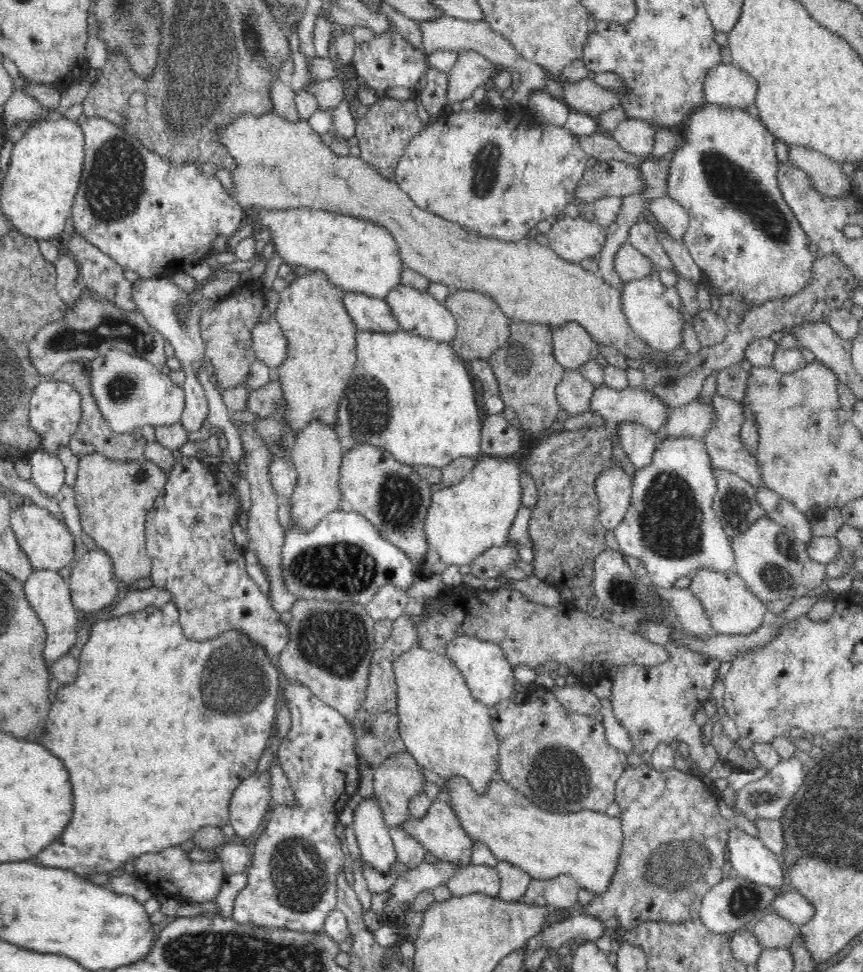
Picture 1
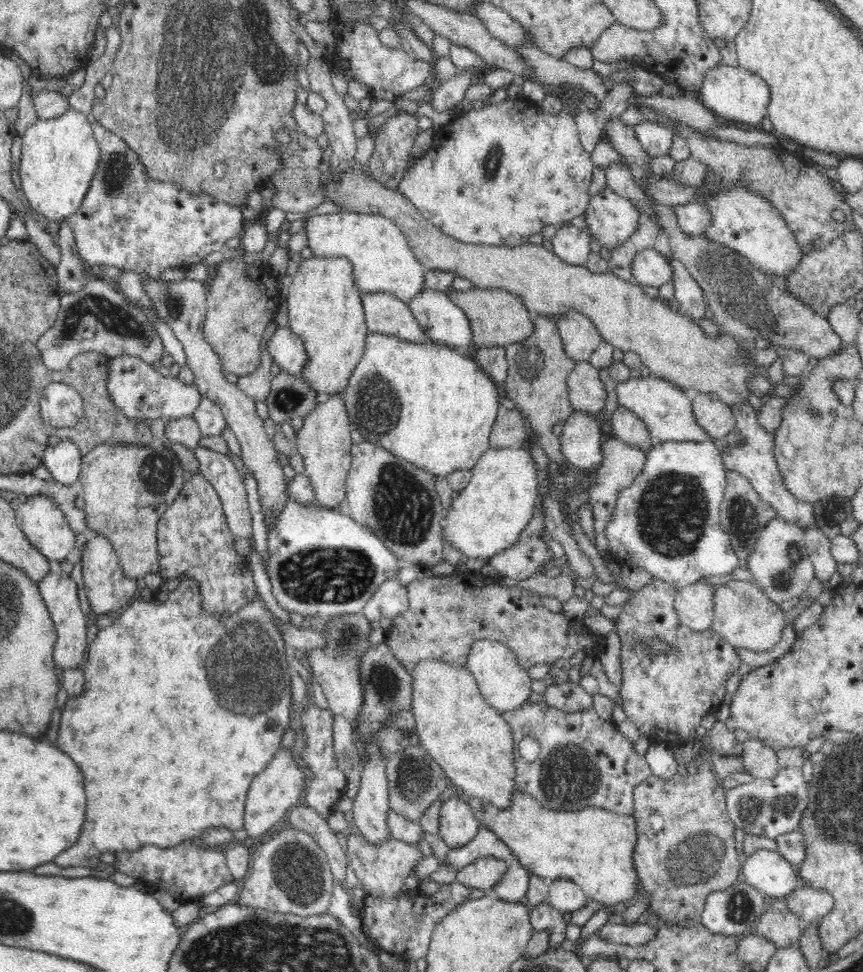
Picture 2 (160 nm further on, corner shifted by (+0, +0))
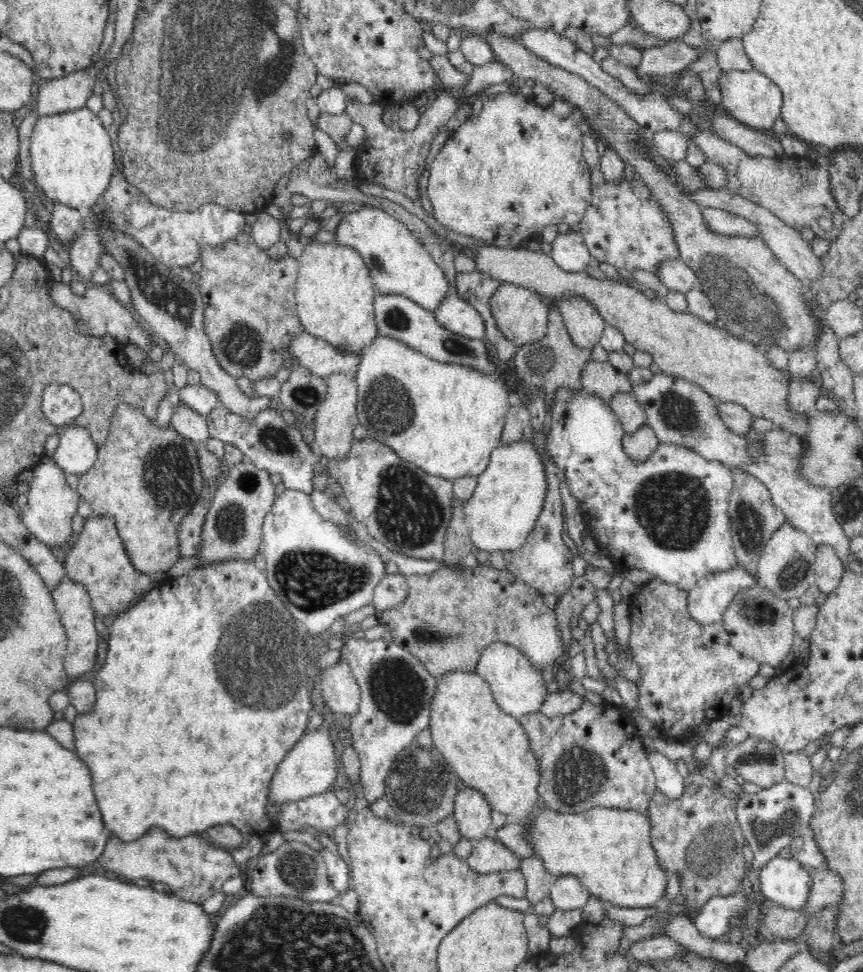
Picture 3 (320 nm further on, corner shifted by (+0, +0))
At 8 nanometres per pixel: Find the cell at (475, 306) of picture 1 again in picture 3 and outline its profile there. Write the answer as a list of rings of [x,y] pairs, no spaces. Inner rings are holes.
[[[501,283],[488,303],[490,303],[490,311],[494,315],[494,323],[500,327],[504,337],[517,347],[540,340],[547,333],[548,314],[555,307],[554,304],[542,299],[538,293],[534,293],[532,289],[510,283]]]

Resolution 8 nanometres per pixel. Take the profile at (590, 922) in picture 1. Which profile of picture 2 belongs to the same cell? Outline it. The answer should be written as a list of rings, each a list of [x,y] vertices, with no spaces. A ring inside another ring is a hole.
[[[639,921],[633,925],[609,924],[609,922],[600,930],[598,937],[611,943],[630,945],[638,947],[646,945],[646,942],[654,940],[657,930],[650,923]]]

